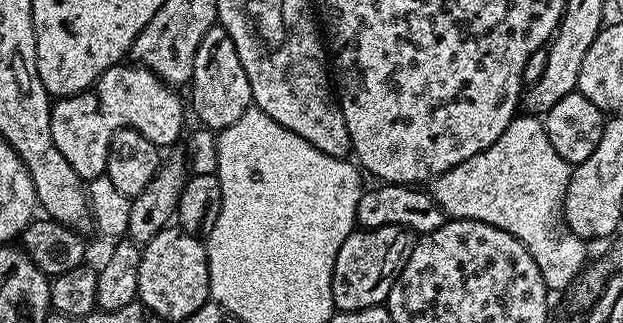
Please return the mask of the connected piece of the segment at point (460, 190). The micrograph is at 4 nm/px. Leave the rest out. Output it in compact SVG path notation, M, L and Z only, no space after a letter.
M535 115L526 116L515 116L509 127L505 127L497 143L485 147L485 151L465 159L465 163L457 163L457 167L434 178L430 182L429 192L433 195L433 199L437 199L437 203L448 218L489 223L513 235L513 239L520 241L529 251L529 255L533 255L548 290L566 290L589 261L588 242L561 224L563 200L567 194L573 167L565 159L561 159L557 151L553 151L553 143L549 143L549 135L542 120Z

